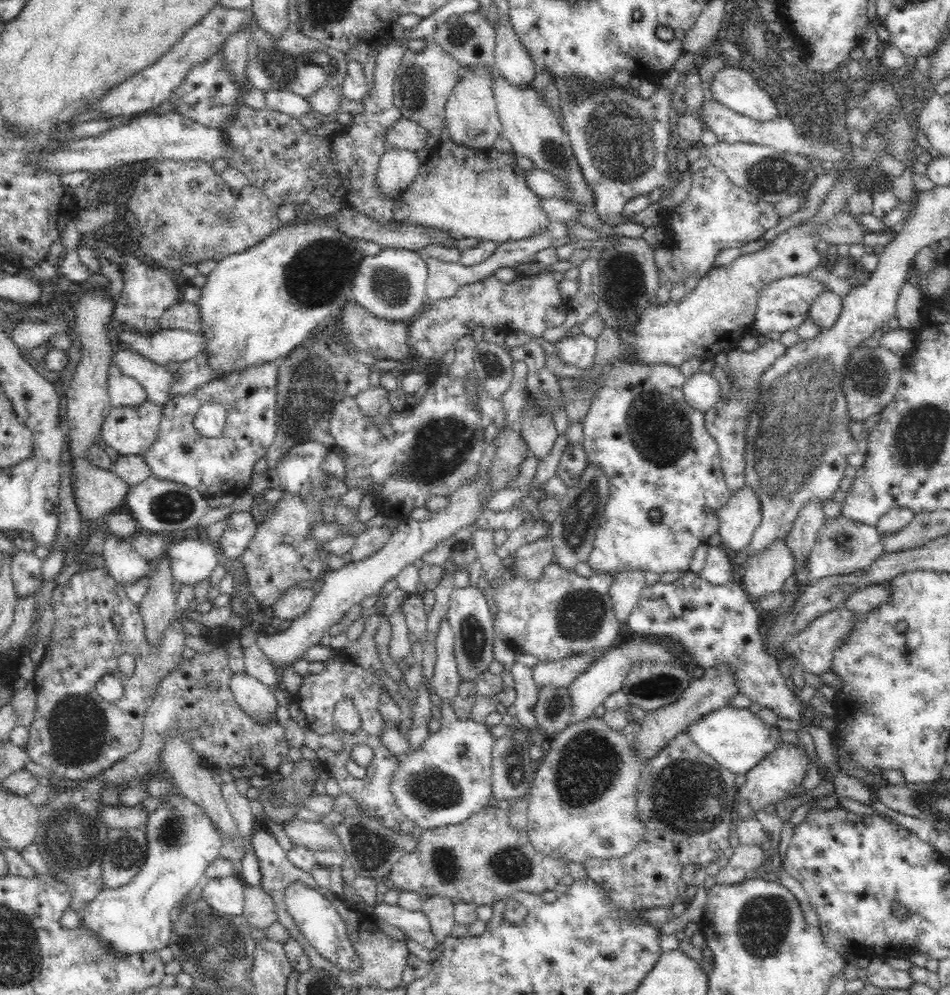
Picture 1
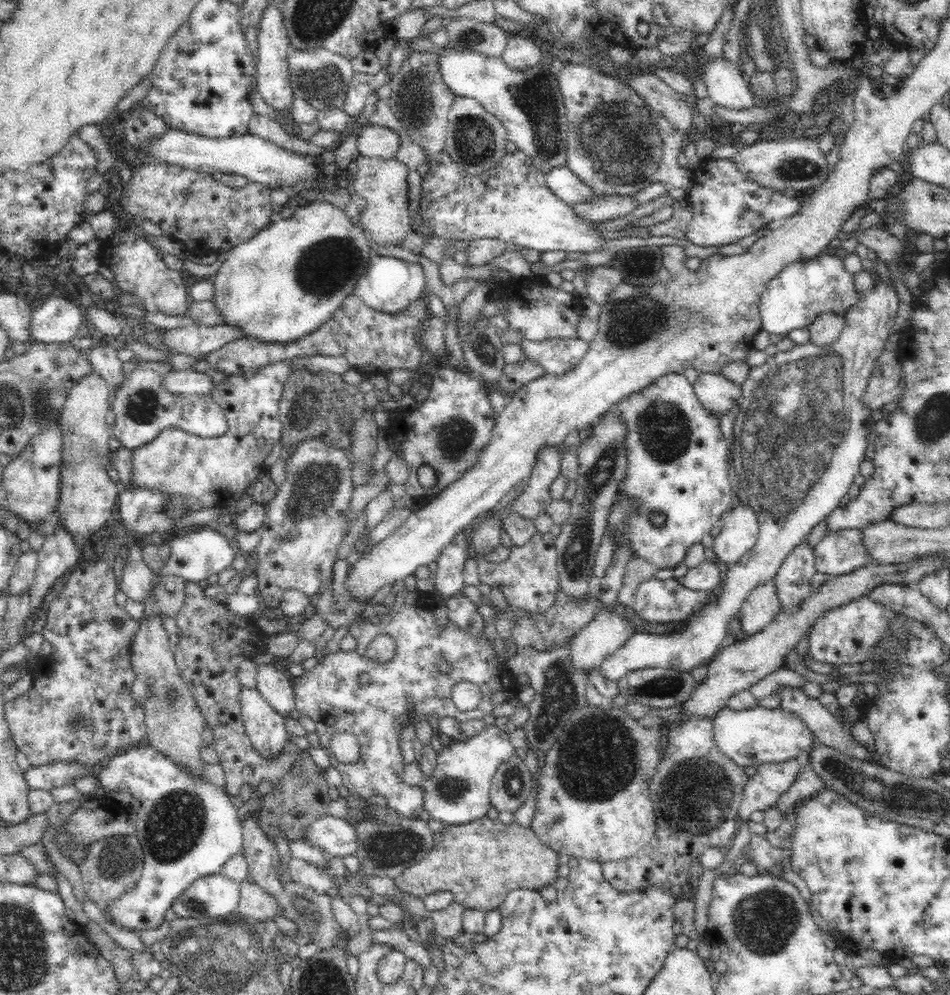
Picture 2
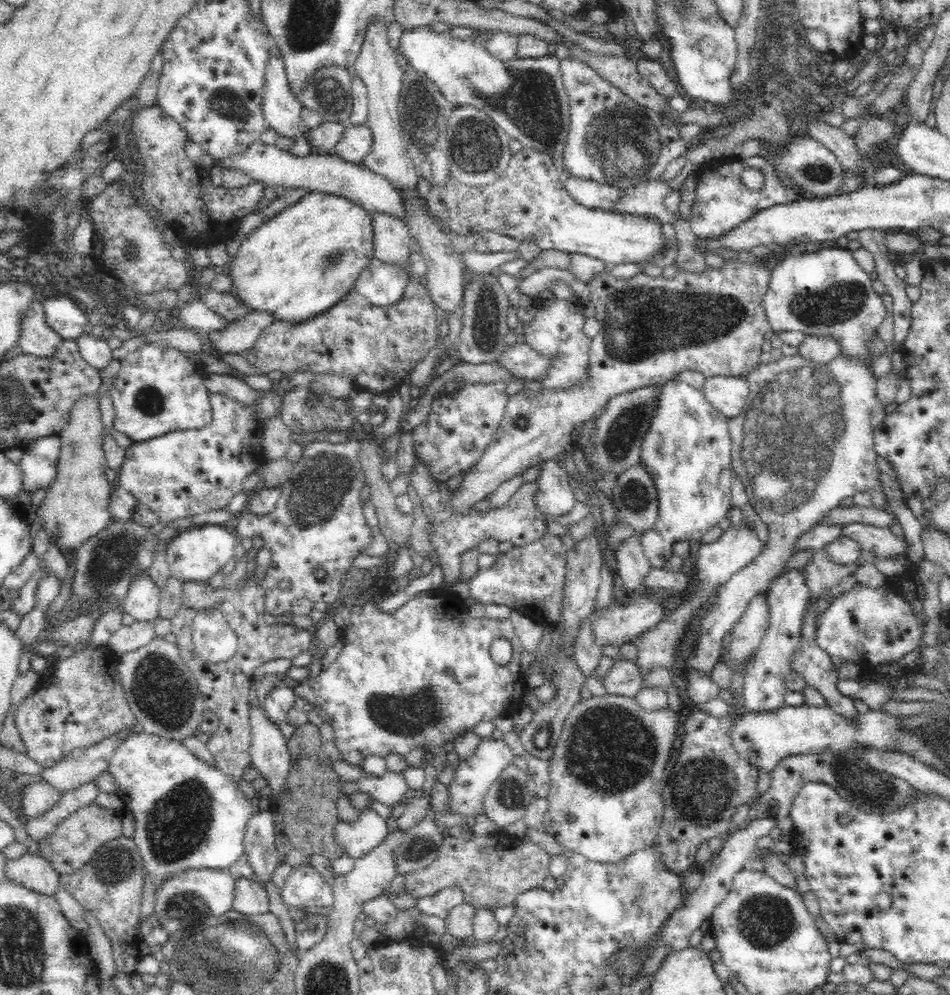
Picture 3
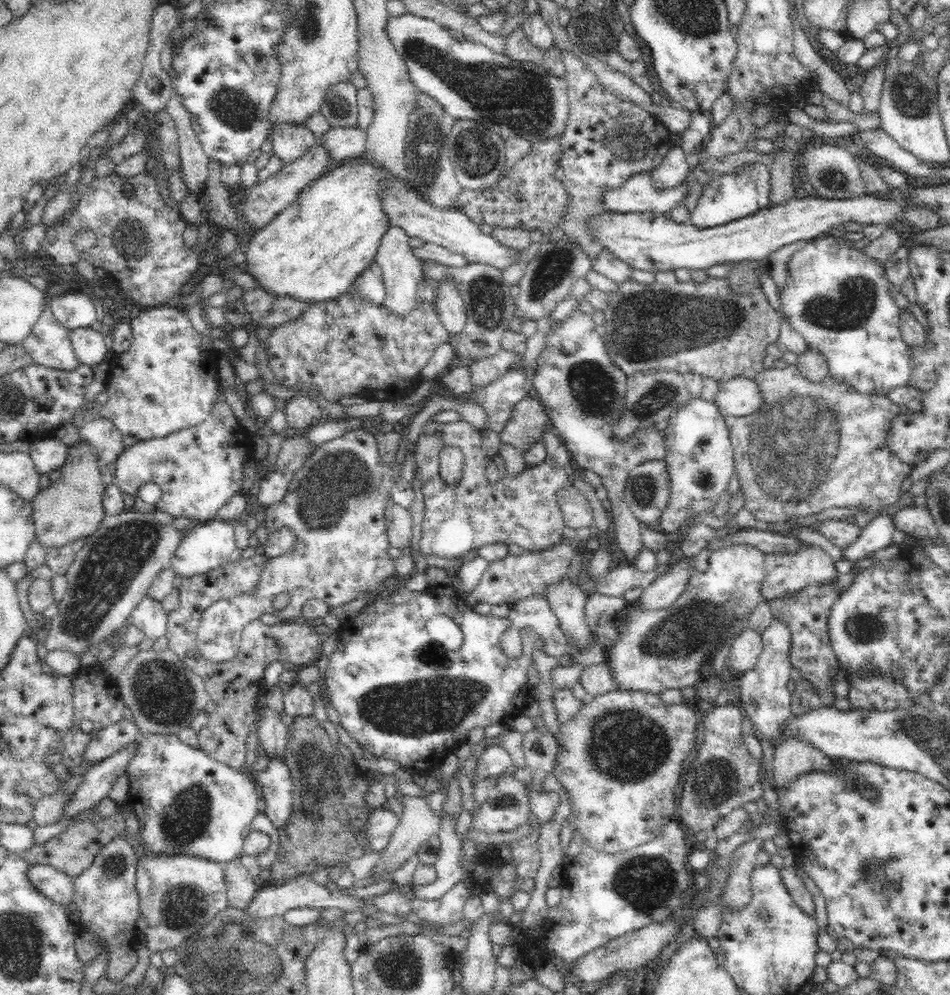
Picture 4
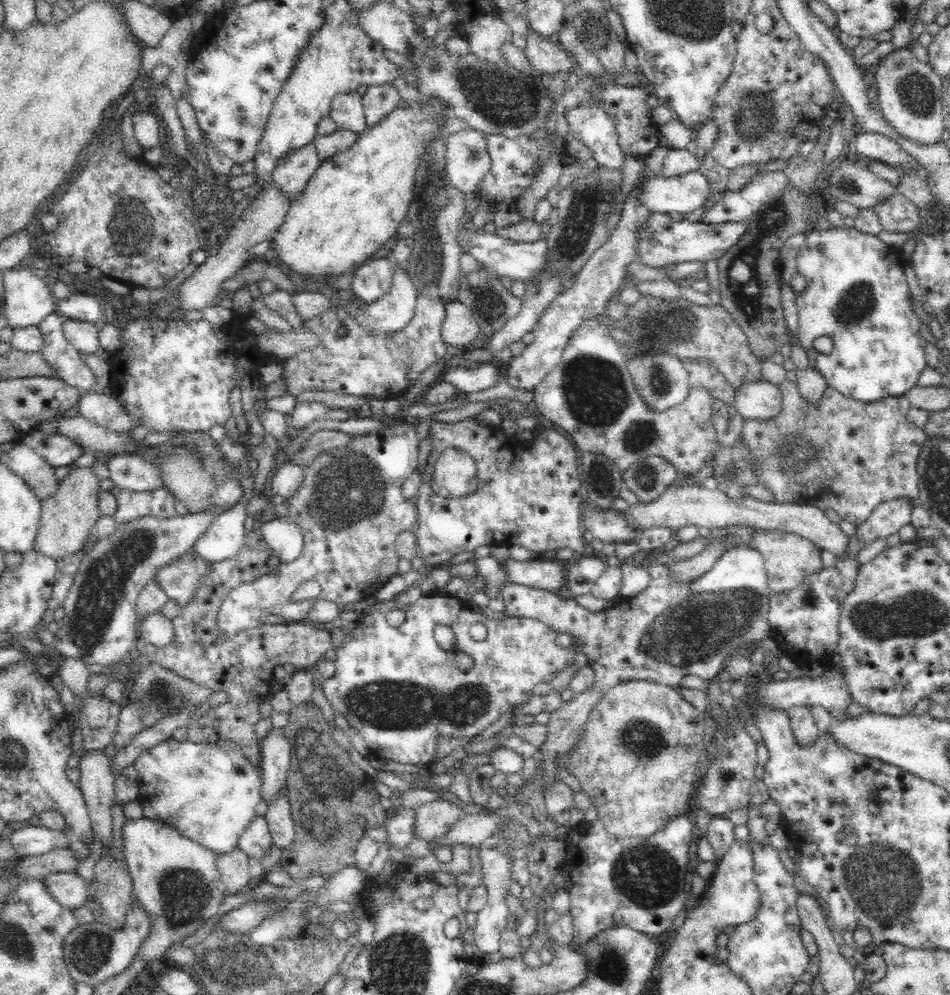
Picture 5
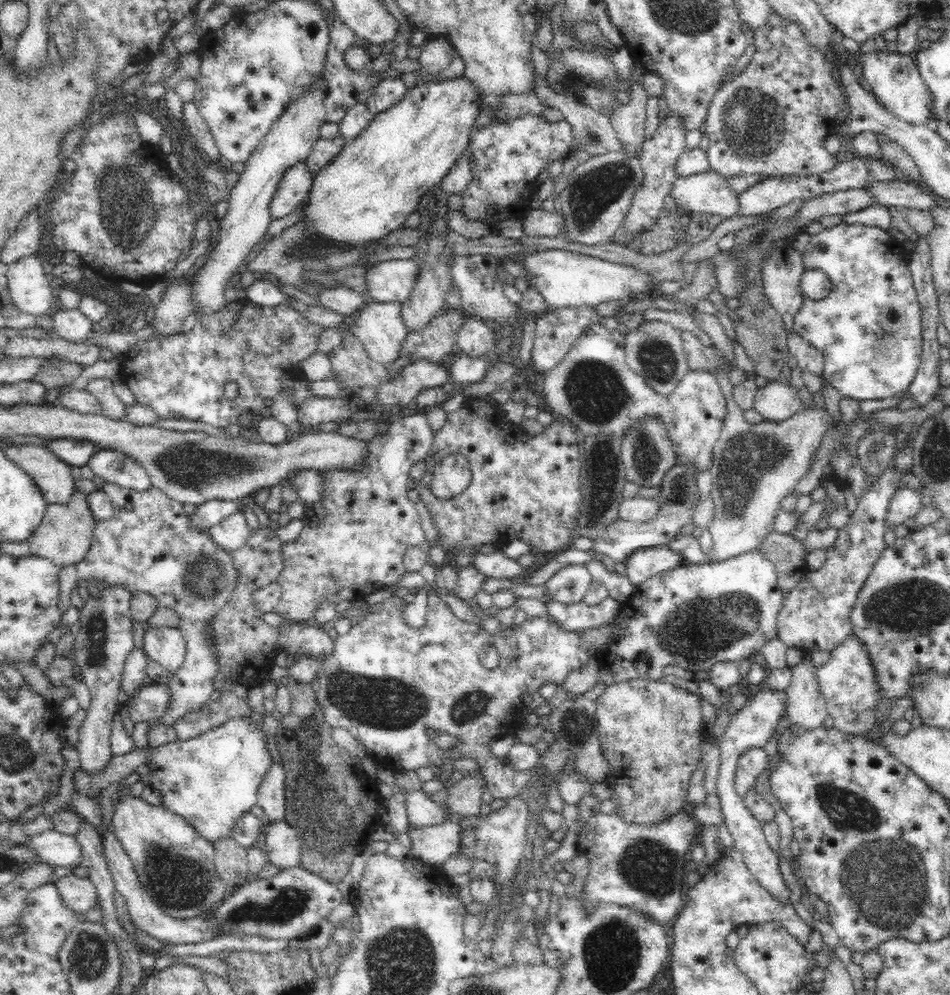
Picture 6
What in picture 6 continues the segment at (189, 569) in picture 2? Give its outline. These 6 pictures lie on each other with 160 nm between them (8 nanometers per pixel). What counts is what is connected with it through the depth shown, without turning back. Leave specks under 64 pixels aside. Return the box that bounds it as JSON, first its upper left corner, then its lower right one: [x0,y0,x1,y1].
[209,510,251,552]

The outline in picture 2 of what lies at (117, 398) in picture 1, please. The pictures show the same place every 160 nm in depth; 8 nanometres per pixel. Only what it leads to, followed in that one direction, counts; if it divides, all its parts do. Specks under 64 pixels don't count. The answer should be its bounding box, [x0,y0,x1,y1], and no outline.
[87,346,126,392]

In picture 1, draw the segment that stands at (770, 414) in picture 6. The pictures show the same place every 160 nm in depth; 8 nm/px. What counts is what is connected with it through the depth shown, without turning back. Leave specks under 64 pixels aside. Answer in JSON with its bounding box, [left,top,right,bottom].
[684,369,721,413]

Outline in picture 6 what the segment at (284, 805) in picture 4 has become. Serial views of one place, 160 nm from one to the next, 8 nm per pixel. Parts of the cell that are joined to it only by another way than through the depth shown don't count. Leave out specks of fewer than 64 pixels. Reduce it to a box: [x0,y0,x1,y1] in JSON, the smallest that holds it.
[266,824,301,870]

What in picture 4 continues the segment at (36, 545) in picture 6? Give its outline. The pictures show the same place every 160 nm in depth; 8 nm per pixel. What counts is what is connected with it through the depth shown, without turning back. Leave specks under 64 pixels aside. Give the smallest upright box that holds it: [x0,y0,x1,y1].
[31,442,106,549]

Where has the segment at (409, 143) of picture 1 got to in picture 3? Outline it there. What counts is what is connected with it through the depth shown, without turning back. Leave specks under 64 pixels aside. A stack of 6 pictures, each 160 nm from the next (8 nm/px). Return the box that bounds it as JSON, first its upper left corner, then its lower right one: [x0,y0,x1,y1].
[334,124,373,163]

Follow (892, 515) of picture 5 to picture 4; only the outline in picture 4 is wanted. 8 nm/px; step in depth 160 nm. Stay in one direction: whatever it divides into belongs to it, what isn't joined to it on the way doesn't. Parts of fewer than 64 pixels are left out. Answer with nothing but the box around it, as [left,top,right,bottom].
[842,514,897,561]

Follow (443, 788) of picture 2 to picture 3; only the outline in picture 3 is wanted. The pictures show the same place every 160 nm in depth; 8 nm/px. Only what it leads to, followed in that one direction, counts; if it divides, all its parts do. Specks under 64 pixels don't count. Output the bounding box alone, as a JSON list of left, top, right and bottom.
[448,736,514,828]

